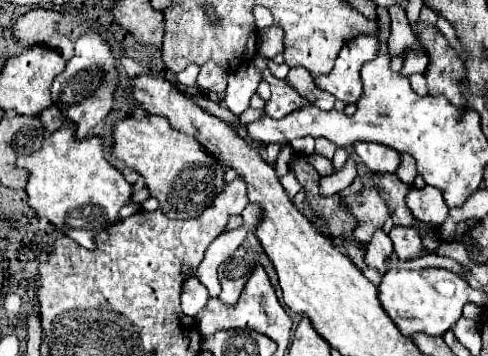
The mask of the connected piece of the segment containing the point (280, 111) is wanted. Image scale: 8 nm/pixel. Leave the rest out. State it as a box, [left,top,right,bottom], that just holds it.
[253,53,309,119]

